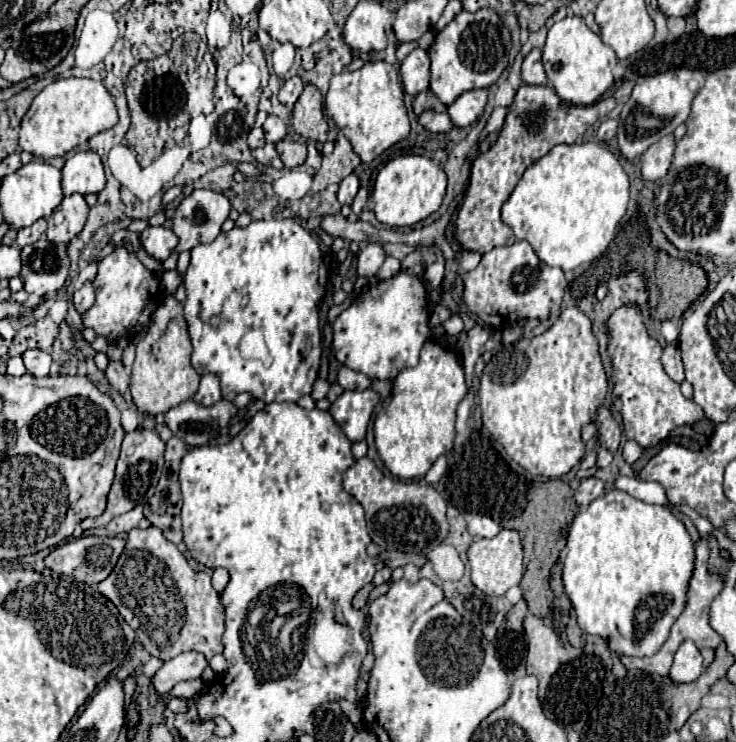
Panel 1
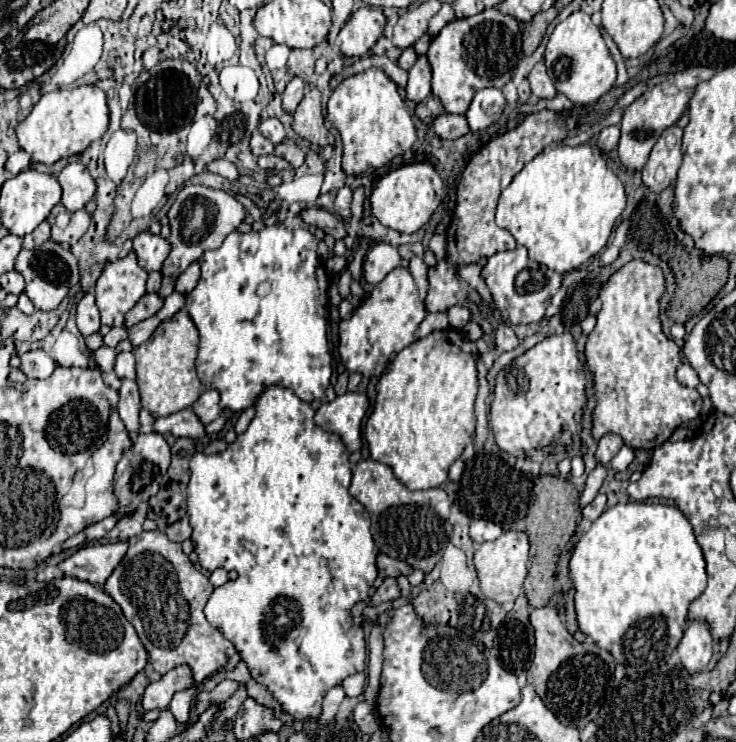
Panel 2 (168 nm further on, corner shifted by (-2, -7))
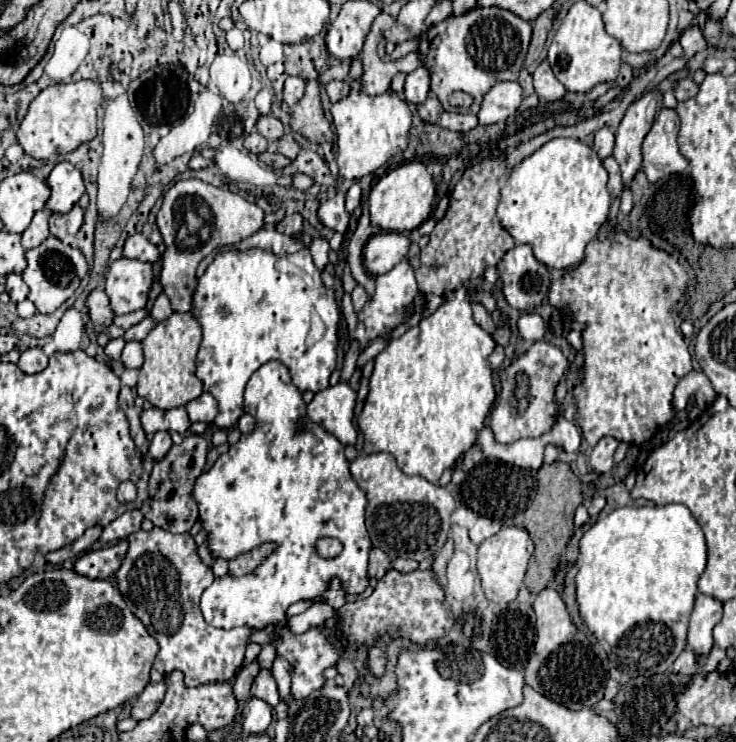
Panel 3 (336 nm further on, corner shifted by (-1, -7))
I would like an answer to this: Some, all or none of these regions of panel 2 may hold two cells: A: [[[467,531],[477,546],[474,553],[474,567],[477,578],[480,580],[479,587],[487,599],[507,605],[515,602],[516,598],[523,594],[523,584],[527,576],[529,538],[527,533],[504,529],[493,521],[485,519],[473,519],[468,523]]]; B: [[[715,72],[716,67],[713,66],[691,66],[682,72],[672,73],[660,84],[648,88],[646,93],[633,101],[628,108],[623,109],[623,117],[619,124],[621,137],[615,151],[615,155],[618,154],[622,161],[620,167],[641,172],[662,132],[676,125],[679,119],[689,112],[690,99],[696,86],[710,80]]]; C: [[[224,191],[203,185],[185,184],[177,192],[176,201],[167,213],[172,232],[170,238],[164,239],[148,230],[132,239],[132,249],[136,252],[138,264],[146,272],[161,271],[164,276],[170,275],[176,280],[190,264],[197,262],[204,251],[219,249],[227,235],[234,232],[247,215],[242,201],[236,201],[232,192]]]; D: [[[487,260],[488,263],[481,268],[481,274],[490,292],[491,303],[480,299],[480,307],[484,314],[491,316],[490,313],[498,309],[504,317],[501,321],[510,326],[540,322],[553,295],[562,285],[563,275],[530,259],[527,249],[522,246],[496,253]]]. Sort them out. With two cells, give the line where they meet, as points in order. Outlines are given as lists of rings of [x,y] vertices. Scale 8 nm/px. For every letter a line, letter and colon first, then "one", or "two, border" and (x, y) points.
A: two, border (504, 529), (493, 540), (487, 540), (477, 546)
B: one
C: two, border (167, 239), (170, 250), (161, 265), (161, 270)
D: one

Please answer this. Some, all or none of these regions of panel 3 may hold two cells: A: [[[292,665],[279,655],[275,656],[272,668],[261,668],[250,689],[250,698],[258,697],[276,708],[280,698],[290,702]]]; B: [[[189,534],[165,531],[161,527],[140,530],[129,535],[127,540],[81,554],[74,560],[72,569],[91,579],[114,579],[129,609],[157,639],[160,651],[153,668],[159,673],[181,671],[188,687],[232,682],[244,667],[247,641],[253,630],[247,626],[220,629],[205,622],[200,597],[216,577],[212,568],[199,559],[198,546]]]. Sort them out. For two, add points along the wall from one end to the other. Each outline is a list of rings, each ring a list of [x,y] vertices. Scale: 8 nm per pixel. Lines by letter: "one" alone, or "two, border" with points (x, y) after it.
A: two, border (271, 669), (276, 683), (280, 697)
B: two, border (127, 540), (128, 547), (116, 570), (114, 579)

